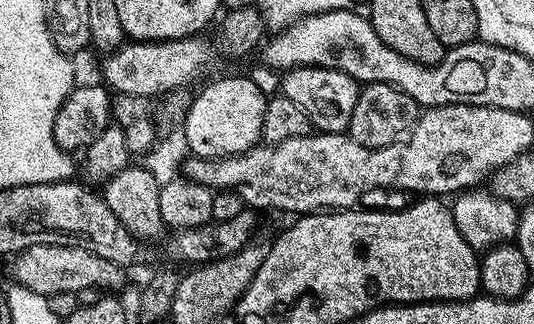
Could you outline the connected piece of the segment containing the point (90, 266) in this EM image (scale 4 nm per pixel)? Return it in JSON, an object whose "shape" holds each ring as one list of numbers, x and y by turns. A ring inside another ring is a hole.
{"shape":[[28,246,16,257,17,279,36,294,51,295,55,292,77,294,83,288,95,288,102,292,121,292,125,286,126,271,117,262,107,260,90,250,78,246]]}

